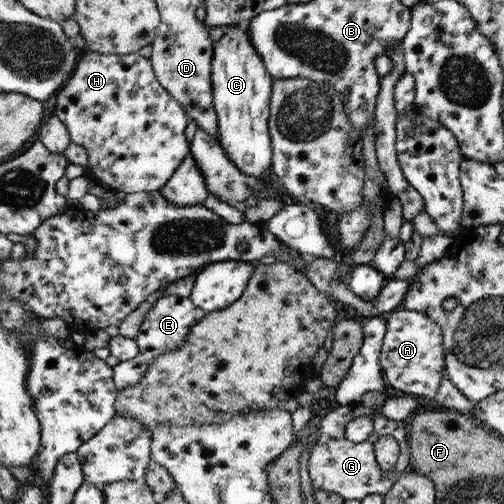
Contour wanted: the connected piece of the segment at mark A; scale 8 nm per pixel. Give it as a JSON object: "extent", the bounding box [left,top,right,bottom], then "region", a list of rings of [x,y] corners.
{"extent":[381,308,448,398],"region":[[[398,308],[387,314],[388,332],[384,338],[384,348],[381,350],[381,367],[384,380],[392,391],[412,395],[413,397],[436,398],[441,388],[443,378],[448,377],[445,369],[445,348],[443,347],[443,328],[430,320],[420,311]]]}

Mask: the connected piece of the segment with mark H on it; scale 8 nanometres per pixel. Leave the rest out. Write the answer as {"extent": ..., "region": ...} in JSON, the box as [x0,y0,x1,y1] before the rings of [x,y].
{"extent":[55,51,191,194],"region":[[[93,51],[83,55],[70,82],[55,94],[55,116],[66,125],[71,142],[86,149],[92,180],[126,194],[162,190],[191,151],[184,136],[188,126],[184,108],[161,85],[150,59],[140,54],[104,55]]]}

